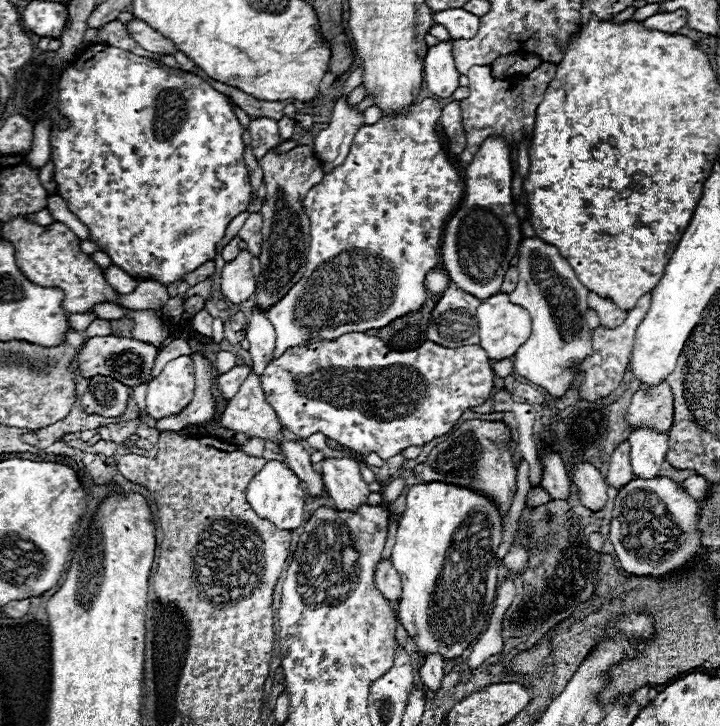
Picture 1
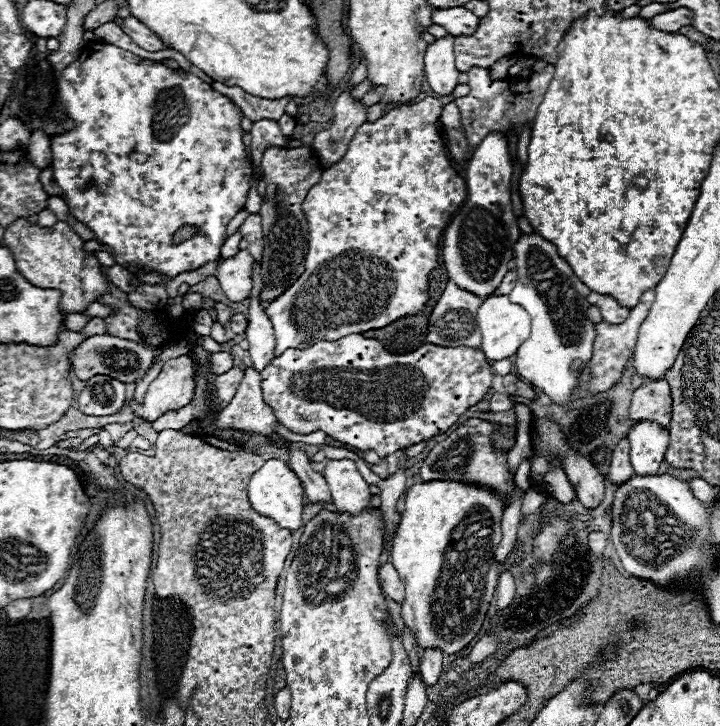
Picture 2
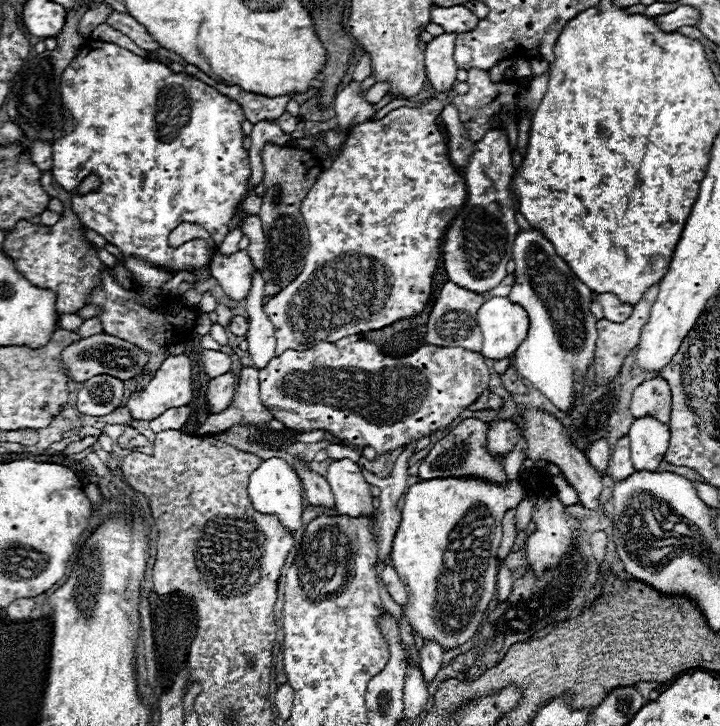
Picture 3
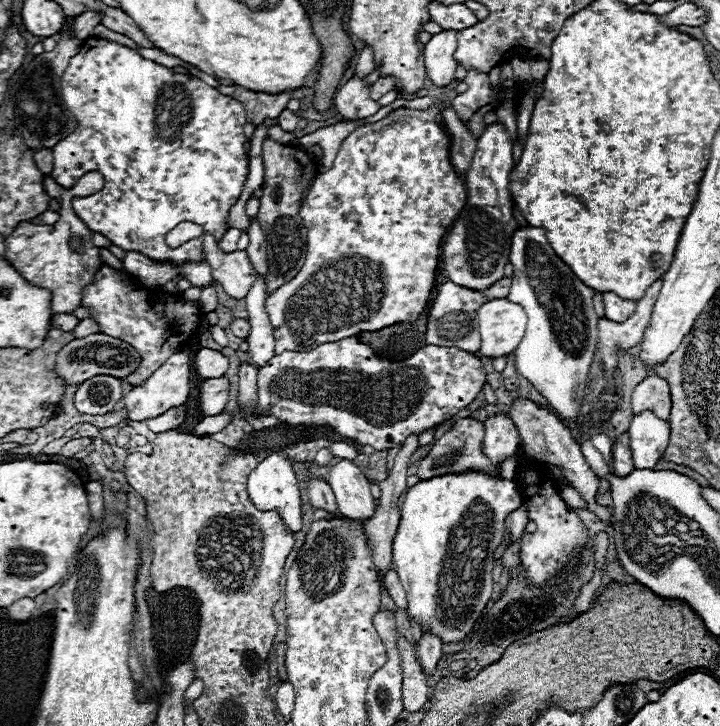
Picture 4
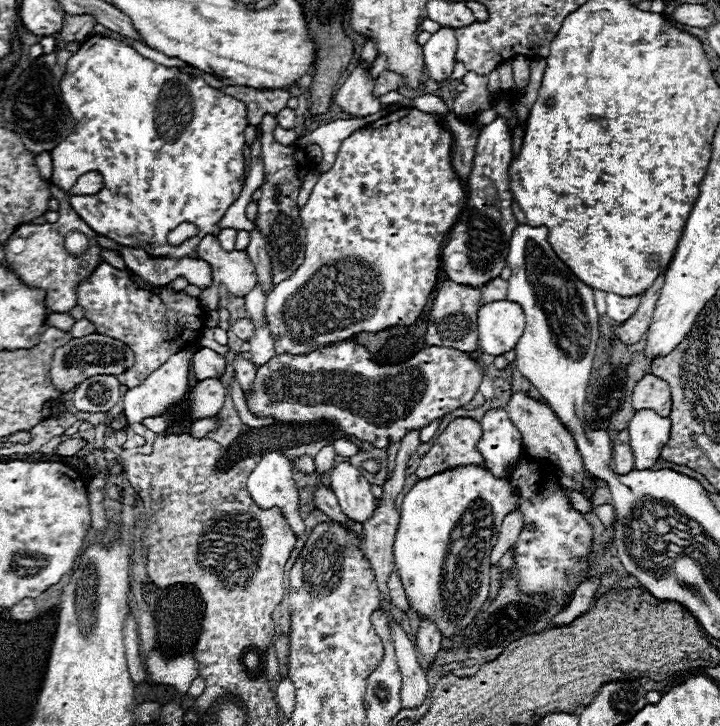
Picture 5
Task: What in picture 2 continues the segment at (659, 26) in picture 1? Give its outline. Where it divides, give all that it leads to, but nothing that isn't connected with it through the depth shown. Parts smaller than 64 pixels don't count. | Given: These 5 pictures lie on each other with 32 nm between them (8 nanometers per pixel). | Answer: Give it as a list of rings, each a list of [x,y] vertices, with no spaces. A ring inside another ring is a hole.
[[[676,8],[664,14],[656,14],[648,20],[650,26],[662,30],[662,32],[678,32],[682,26],[688,26],[692,22],[692,12],[688,8]]]

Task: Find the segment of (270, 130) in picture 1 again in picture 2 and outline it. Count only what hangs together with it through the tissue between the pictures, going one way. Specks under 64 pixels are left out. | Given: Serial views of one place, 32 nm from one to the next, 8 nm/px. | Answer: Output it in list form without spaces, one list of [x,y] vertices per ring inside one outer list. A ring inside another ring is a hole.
[[[262,118],[262,120],[256,120],[252,122],[252,128],[250,128],[250,136],[252,136],[252,144],[250,144],[250,150],[252,150],[252,160],[254,164],[260,168],[260,160],[262,160],[262,154],[268,146],[284,146],[290,138],[284,138],[282,132],[280,132],[280,126],[276,120],[268,120],[268,118]]]

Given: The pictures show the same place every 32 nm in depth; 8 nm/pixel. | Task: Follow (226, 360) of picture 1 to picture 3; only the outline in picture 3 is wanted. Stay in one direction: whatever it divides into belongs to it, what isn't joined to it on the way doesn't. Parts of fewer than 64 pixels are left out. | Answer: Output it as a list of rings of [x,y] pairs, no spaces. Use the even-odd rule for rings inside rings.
[[[204,350],[202,352],[202,366],[204,366],[204,372],[210,376],[210,378],[216,378],[220,374],[226,374],[232,366],[232,360],[228,354],[224,352],[214,352],[214,350]]]

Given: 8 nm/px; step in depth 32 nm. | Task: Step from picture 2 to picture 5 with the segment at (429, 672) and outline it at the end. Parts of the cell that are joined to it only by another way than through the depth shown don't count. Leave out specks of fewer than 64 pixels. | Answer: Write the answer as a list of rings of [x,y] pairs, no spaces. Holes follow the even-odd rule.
[[[422,620],[418,636],[416,636],[416,648],[424,654],[424,660],[428,664],[432,664],[436,654],[440,652],[440,642],[442,642],[442,636],[434,628],[434,624],[428,620]]]

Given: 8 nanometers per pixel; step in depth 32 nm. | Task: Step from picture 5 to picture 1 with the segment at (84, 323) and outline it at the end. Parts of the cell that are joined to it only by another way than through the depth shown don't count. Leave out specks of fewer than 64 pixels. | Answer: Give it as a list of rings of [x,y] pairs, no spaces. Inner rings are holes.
[[[94,320],[88,330],[86,330],[88,336],[108,336],[112,334],[112,324],[108,320]]]

